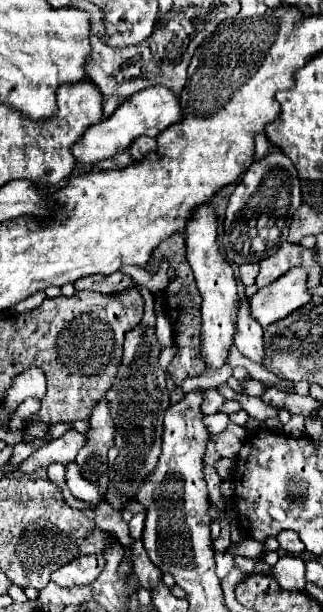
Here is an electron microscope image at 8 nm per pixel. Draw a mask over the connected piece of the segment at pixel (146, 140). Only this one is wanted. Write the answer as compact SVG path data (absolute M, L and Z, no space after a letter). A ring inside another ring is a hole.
M140 136L137 138L137 142L133 144L133 148L129 148L129 154L139 160L139 158L145 158L147 154L155 152L157 150L157 140L149 136Z

